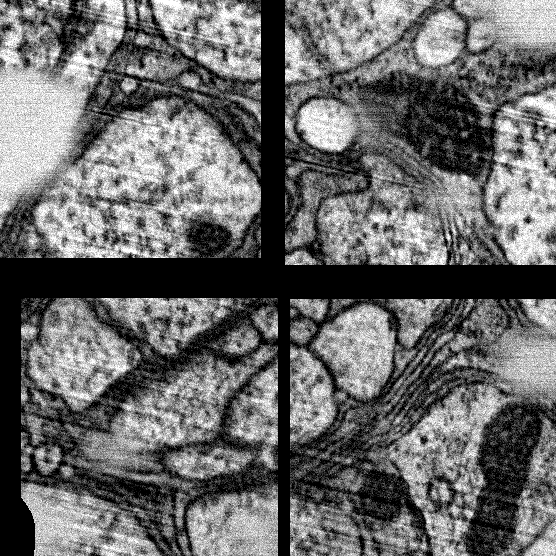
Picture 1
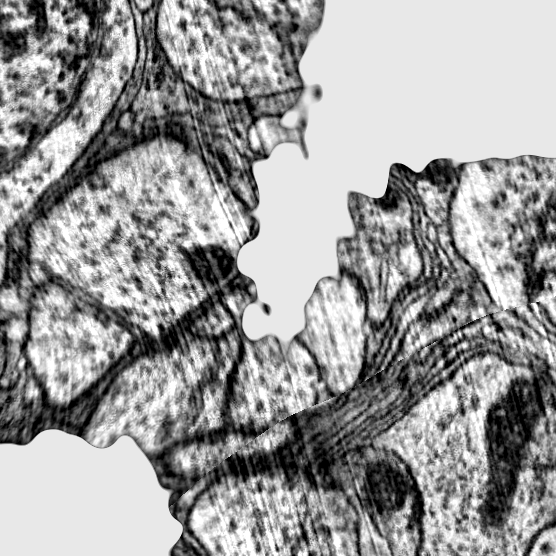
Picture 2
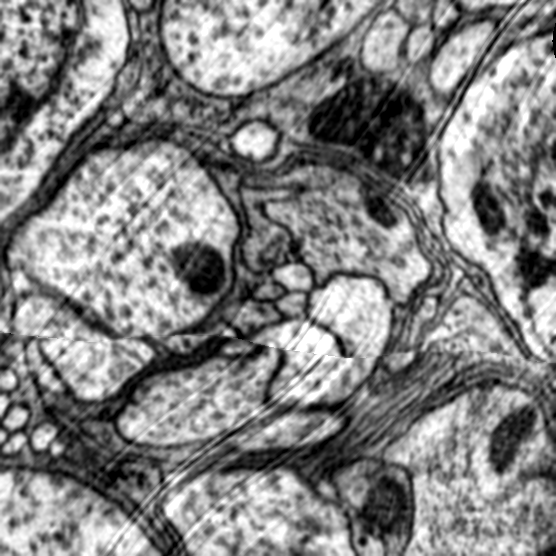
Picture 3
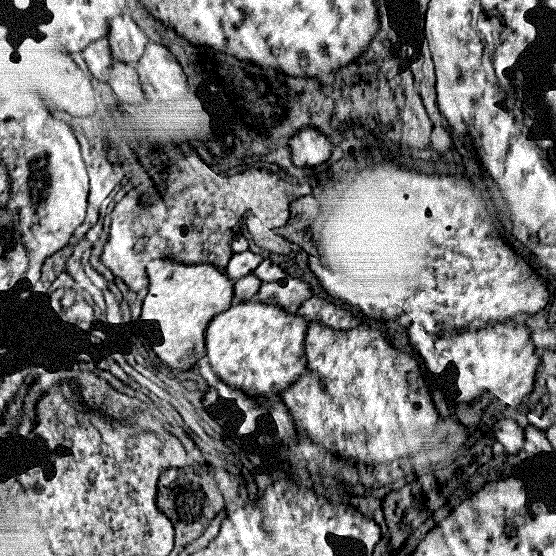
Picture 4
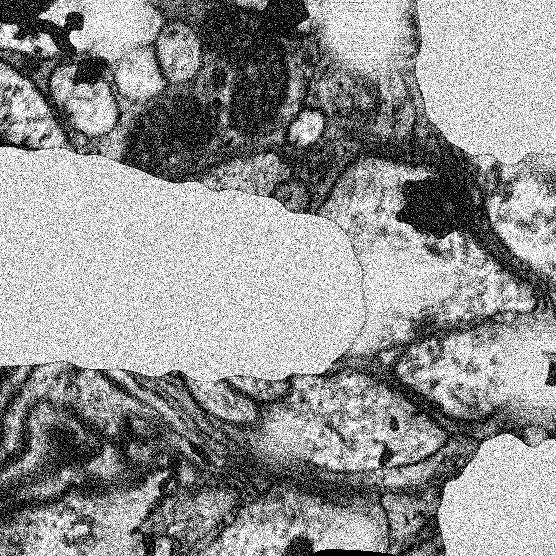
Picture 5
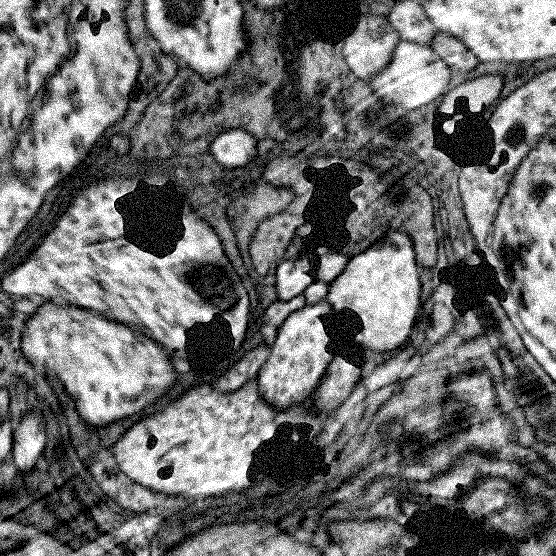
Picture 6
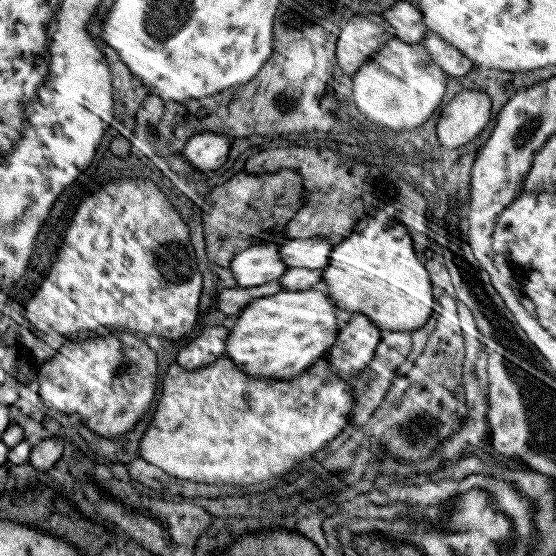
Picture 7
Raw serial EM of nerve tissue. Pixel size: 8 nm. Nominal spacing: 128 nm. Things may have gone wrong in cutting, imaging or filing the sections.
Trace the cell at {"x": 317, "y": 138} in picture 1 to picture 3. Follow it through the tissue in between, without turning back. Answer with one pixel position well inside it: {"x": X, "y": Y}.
{"x": 255, "y": 140}

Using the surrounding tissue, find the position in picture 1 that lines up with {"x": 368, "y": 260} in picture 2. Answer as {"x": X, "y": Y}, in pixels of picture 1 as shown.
{"x": 401, "y": 256}

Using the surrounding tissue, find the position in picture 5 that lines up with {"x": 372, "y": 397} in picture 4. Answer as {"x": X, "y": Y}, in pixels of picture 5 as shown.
{"x": 369, "y": 420}

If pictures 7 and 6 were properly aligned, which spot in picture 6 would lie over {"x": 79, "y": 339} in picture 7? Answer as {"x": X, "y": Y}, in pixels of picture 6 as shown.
{"x": 64, "y": 310}

